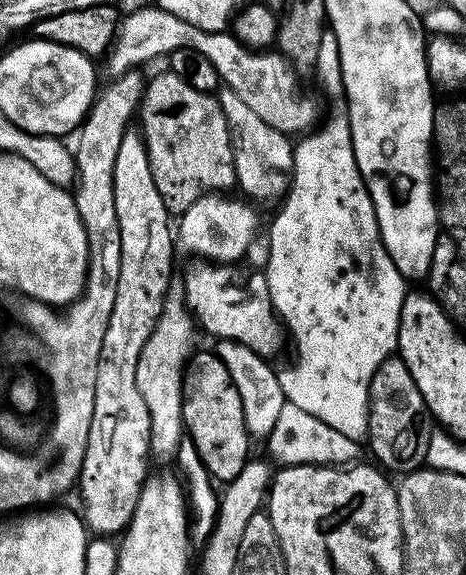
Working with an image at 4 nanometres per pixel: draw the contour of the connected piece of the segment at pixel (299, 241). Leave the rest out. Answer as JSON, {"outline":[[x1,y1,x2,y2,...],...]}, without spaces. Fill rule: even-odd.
{"outline":[[326,30,320,37,320,53,316,79,322,82,326,95,338,99,334,112,319,122,309,133,293,144,294,167,289,190,270,223,270,252,266,255,266,284,270,303,281,326,294,338,298,363,290,363,278,371,280,389,287,403,297,405,312,417,320,417,344,437,362,441,370,426,370,382,376,369,395,354,398,346,400,305,408,290,404,279,385,251,373,209,372,197,361,179,353,152,352,131,345,102,345,87,341,81,340,50,336,34]]}

